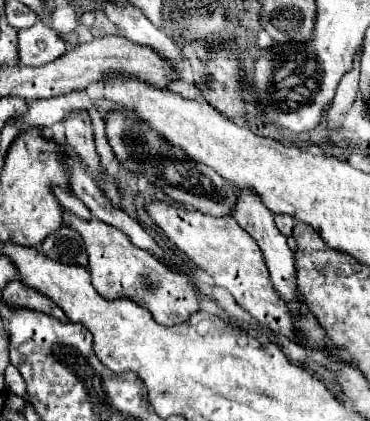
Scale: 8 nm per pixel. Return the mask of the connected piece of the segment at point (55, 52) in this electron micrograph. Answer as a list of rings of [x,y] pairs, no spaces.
[[[41,20],[19,32],[19,62],[27,66],[47,64],[65,54],[67,44]]]

